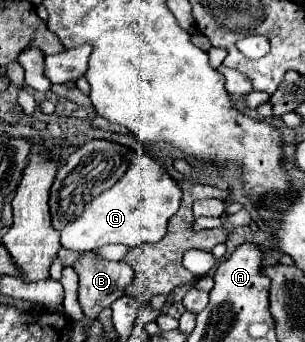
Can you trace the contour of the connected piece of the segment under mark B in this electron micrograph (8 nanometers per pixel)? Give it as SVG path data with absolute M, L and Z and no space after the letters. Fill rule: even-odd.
M97 251L81 253L73 269L79 275L79 303L89 319L97 317L105 307L111 307L111 303L117 301L121 295L127 295L127 289L133 285L135 279L135 271L125 261L107 261Z

